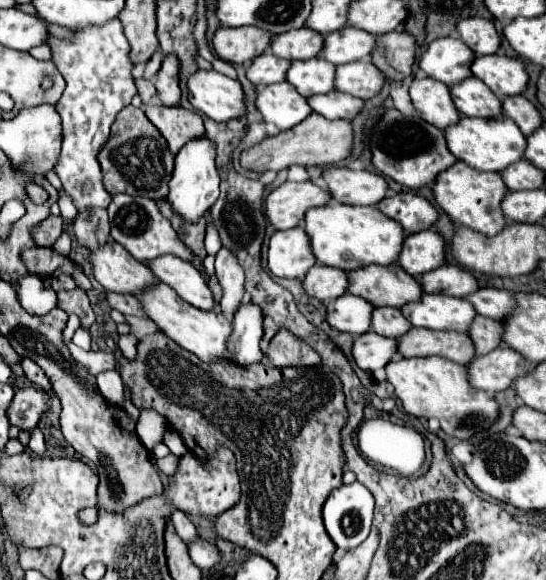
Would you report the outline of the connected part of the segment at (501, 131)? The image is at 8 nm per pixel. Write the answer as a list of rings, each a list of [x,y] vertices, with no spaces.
[[[461,117],[457,125],[445,129],[445,139],[447,139],[447,149],[453,153],[453,157],[477,171],[499,173],[513,161],[519,161],[525,151],[525,135],[509,117],[493,117],[493,119]]]

